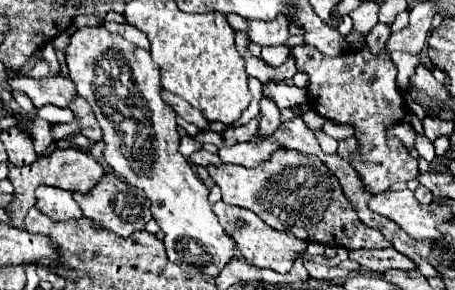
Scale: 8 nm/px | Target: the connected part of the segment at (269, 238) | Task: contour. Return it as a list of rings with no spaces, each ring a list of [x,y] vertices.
[[[216,202],[214,204],[214,214],[220,218],[220,224],[224,226],[224,230],[234,238],[238,250],[242,252],[242,256],[260,268],[272,268],[276,272],[290,272],[294,260],[298,258],[298,254],[302,254],[308,248],[306,240],[300,240],[288,232],[278,232],[274,228],[270,228],[268,224],[264,224],[264,220],[260,220],[252,210],[244,210],[240,206],[228,206],[224,202]]]

